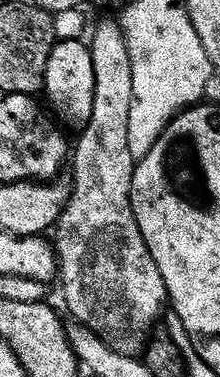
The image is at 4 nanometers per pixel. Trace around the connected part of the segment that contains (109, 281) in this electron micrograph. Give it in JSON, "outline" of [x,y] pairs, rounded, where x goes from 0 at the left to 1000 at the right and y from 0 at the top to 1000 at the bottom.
{"outline":[[[505,48],[505,53],[468,53],[450,66],[436,69],[432,77],[427,74],[432,66],[409,77],[405,85],[405,98],[414,95],[414,106],[405,103],[405,125],[414,130],[414,162],[423,164],[423,292],[405,302],[395,326],[373,332],[364,350],[377,353],[364,355],[359,374],[350,374],[345,382],[336,374],[332,411],[314,424],[314,446],[323,435],[323,467],[314,464],[314,517],[305,525],[305,541],[286,549],[286,562],[277,570],[268,570],[268,581],[250,586],[250,599],[241,607],[241,655],[259,676],[259,737],[268,748],[286,748],[286,796],[295,804],[305,804],[309,822],[323,825],[327,841],[318,846],[336,851],[336,857],[373,859],[382,870],[400,870],[418,886],[445,891],[455,902],[473,902],[514,928],[532,928],[573,944],[627,947],[636,936],[655,931],[659,915],[677,894],[691,889],[695,873],[686,873],[686,867],[700,865],[705,846],[714,846],[723,836],[732,836],[727,841],[745,836],[750,809],[764,804],[764,790],[759,772],[750,769],[750,748],[732,737],[732,716],[714,716],[714,695],[695,695],[695,684],[677,674],[677,653],[659,653],[659,631],[641,631],[641,610],[605,578],[605,557],[595,554],[595,475],[605,472],[605,451],[614,448],[614,422],[605,419],[605,408],[586,408],[586,281],[595,279],[595,263],[605,260],[605,186],[595,183],[595,156],[586,154],[586,133],[577,130],[577,103],[559,98],[559,77],[541,72],[536,50]]]}

